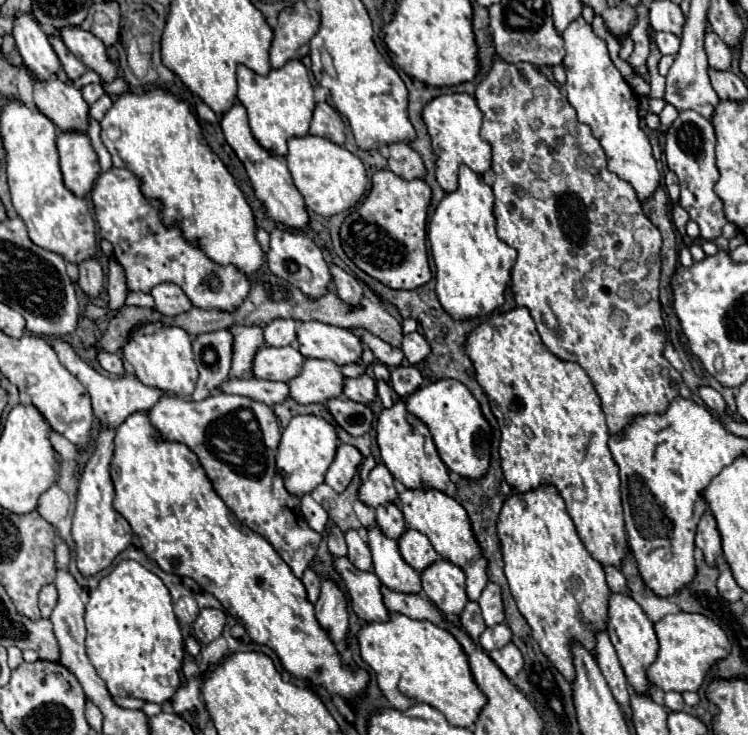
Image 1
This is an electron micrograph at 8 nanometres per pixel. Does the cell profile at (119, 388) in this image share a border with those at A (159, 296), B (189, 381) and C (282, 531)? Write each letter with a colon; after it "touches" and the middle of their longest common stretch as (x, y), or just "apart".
A: apart
B: touches (141, 381)
C: touches (155, 402)

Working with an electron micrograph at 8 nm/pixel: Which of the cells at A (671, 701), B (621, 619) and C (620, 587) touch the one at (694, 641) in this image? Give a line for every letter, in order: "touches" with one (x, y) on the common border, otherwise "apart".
A: touches (674, 690)
B: touches (657, 654)
C: apart

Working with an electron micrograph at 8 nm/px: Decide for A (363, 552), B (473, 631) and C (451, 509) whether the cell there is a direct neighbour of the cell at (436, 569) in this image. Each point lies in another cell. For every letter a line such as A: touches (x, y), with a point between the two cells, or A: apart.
A: apart
B: touches (463, 608)
C: touches (463, 573)

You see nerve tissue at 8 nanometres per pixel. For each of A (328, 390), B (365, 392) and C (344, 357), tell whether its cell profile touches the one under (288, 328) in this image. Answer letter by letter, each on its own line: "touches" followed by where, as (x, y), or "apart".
A: apart
B: apart
C: touches (296, 333)

